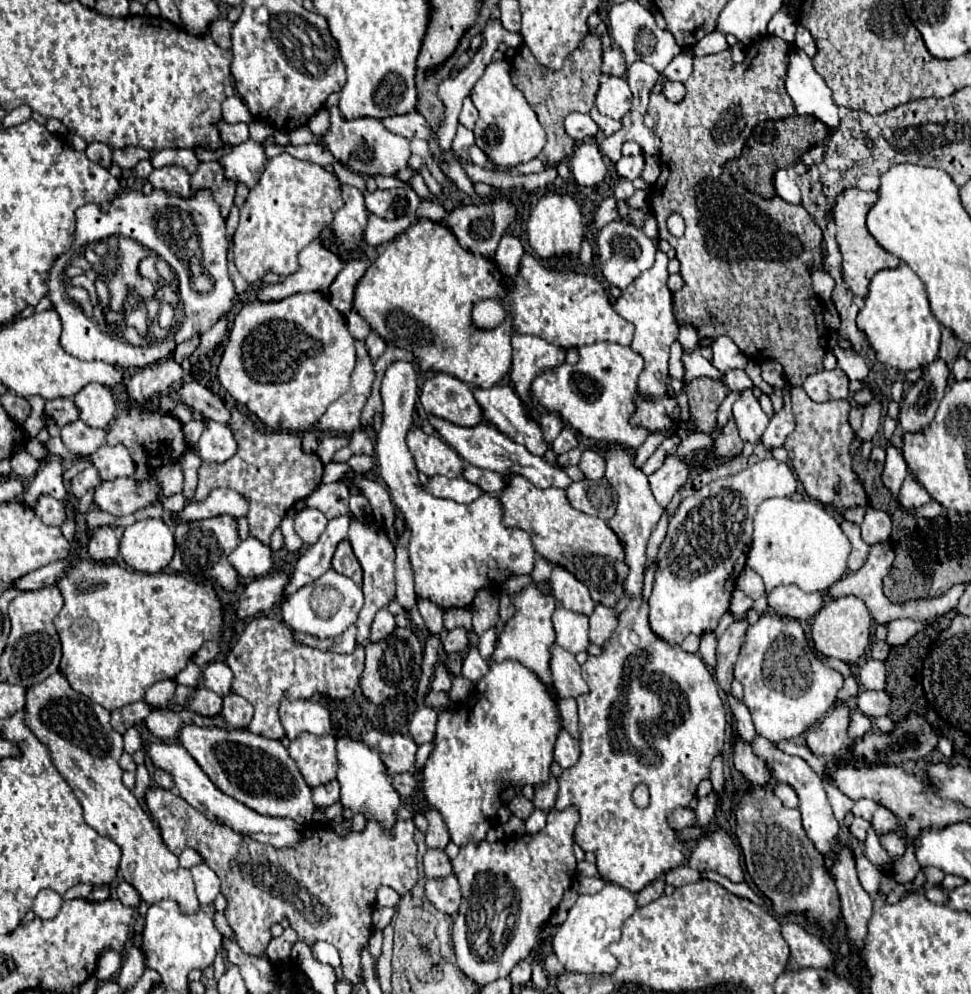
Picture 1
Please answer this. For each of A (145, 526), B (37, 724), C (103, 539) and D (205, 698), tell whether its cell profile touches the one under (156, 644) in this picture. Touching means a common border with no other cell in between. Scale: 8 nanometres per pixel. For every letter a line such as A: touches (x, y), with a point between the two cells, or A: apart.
A: touches (142, 571)
B: touches (83, 693)
C: touches (99, 562)
D: apart

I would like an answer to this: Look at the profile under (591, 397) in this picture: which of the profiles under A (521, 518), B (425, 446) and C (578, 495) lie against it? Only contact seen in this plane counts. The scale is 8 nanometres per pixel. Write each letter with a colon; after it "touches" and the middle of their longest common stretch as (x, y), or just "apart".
A: apart
B: apart
C: apart

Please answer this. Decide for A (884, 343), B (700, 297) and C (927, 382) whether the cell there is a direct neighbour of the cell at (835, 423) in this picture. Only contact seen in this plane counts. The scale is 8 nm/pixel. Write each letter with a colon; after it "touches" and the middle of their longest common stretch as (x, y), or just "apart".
A: apart
B: touches (795, 385)
C: apart

